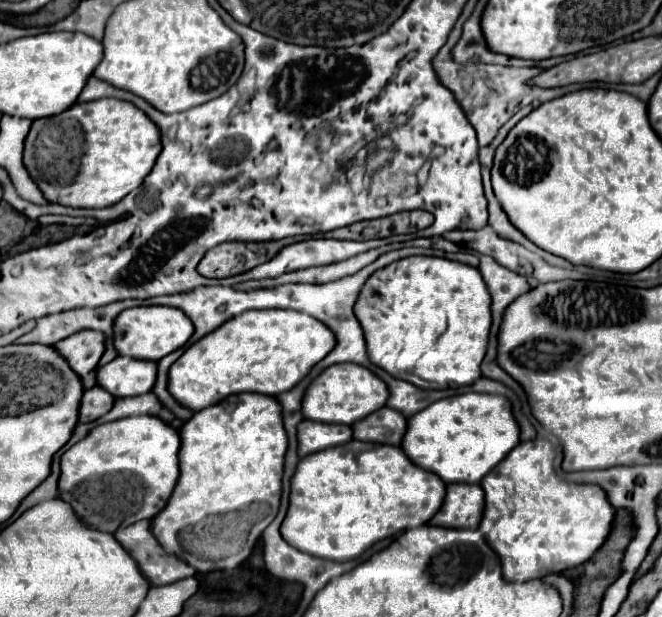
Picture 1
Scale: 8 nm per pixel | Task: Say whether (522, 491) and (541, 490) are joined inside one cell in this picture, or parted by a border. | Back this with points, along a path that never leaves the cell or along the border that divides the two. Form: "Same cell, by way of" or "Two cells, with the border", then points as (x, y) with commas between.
Same cell, by way of (531, 492)

